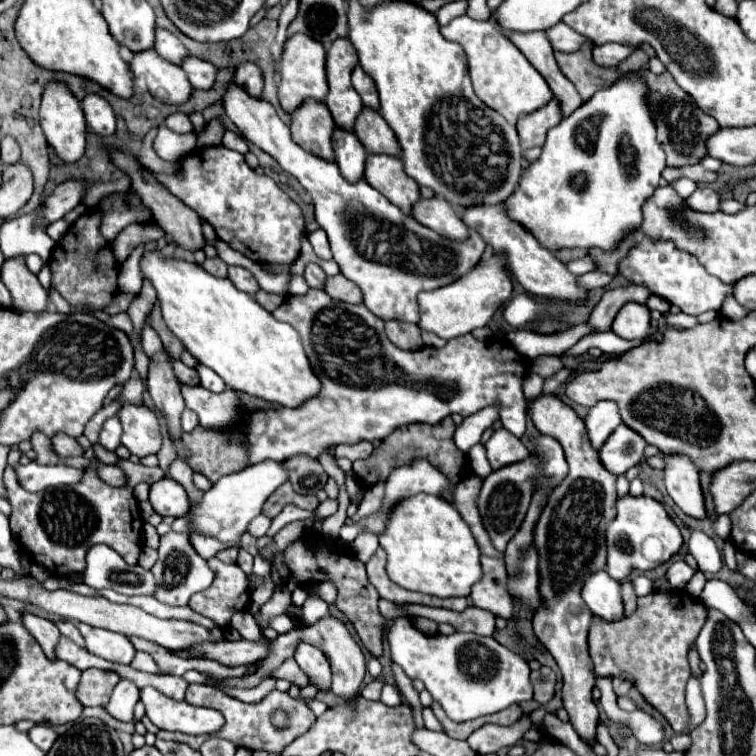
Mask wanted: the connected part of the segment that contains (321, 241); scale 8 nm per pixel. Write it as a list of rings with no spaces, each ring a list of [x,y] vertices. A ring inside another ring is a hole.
[[[322,228],[310,232],[308,240],[310,240],[310,244],[312,244],[318,258],[322,258],[322,260],[331,260],[333,258],[328,238],[326,238],[326,232]]]

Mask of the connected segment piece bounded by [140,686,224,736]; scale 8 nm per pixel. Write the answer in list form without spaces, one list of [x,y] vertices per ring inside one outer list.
[[[142,688],[146,716],[160,730],[178,730],[184,734],[214,734],[224,726],[224,716],[214,708],[196,708],[186,700],[174,700],[156,688]]]

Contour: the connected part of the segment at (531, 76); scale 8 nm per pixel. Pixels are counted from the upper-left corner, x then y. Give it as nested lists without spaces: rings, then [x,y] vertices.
[[[464,14],[454,18],[450,24],[442,26],[440,32],[446,40],[458,42],[464,48],[476,96],[484,104],[500,112],[510,124],[516,124],[516,120],[522,114],[534,112],[554,96],[542,74],[524,58],[524,54],[504,34],[500,34],[500,30],[490,20],[472,20]]]

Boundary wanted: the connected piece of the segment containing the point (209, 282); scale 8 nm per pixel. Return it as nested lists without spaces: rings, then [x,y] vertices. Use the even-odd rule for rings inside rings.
[[[158,248],[142,254],[140,270],[142,270],[142,276],[152,282],[158,294],[158,302],[160,302],[160,310],[166,326],[172,330],[172,334],[178,340],[182,340],[186,350],[200,364],[212,368],[226,382],[226,386],[264,398],[268,402],[278,402],[286,408],[288,406],[298,408],[306,398],[316,396],[316,392],[320,390],[320,380],[310,368],[310,362],[304,354],[298,332],[290,324],[278,322],[250,294],[238,290],[232,284],[232,280],[216,278],[196,262],[186,262],[182,258],[164,258]]]

